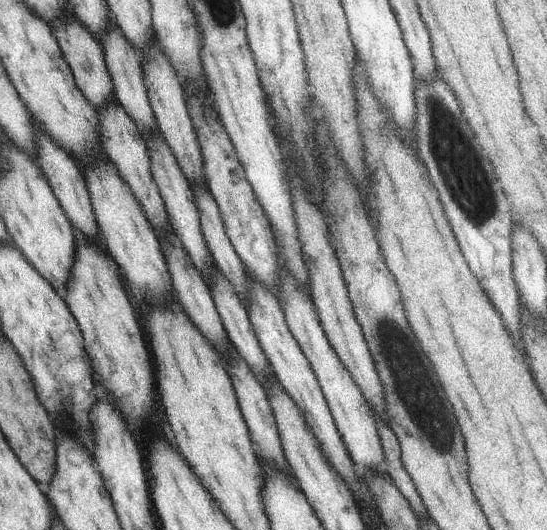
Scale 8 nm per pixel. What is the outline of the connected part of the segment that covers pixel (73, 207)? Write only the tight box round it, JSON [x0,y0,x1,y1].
[36,125,101,244]

